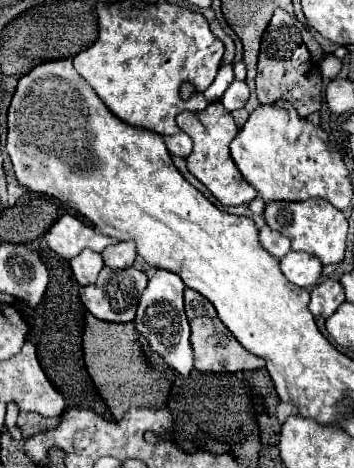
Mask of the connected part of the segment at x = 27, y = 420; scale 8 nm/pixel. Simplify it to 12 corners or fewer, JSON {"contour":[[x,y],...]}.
{"contour":[[21,411],[17,427],[23,437],[47,431],[59,423],[57,417],[47,419],[37,413]]}

